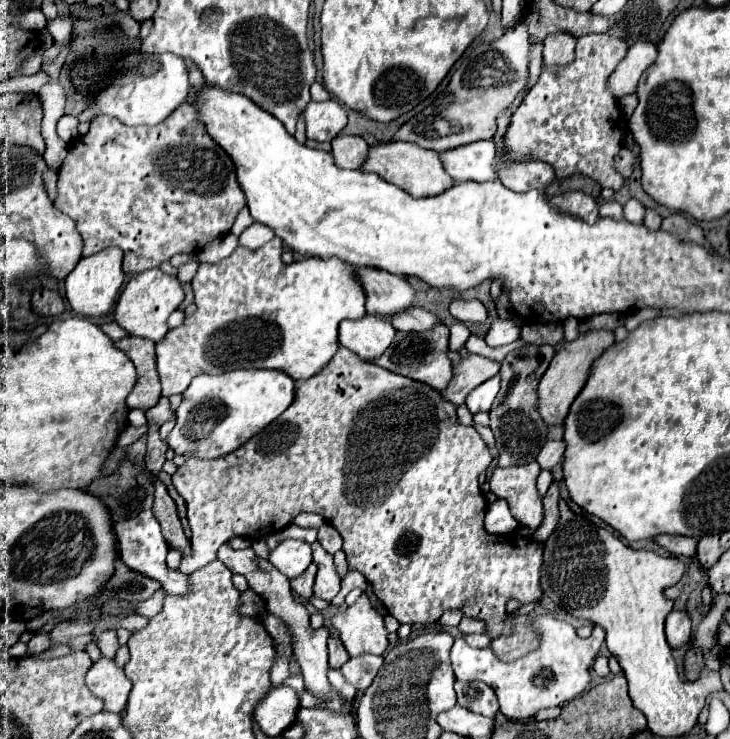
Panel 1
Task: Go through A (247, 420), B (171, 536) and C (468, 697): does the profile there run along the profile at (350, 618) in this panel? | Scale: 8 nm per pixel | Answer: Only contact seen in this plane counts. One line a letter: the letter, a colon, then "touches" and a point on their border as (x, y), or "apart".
A: apart
B: apart
C: apart

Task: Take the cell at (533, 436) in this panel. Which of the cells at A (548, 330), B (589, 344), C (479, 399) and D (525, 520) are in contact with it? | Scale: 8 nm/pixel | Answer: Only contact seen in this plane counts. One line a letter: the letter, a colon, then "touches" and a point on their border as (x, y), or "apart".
A: touches (542, 344)
B: touches (536, 391)
C: touches (496, 394)
D: touches (516, 464)

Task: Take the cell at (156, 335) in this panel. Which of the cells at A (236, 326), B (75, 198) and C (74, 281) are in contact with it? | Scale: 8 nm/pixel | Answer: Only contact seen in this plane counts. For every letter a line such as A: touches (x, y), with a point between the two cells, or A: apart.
A: touches (162, 339)
B: touches (146, 269)
C: touches (117, 297)

